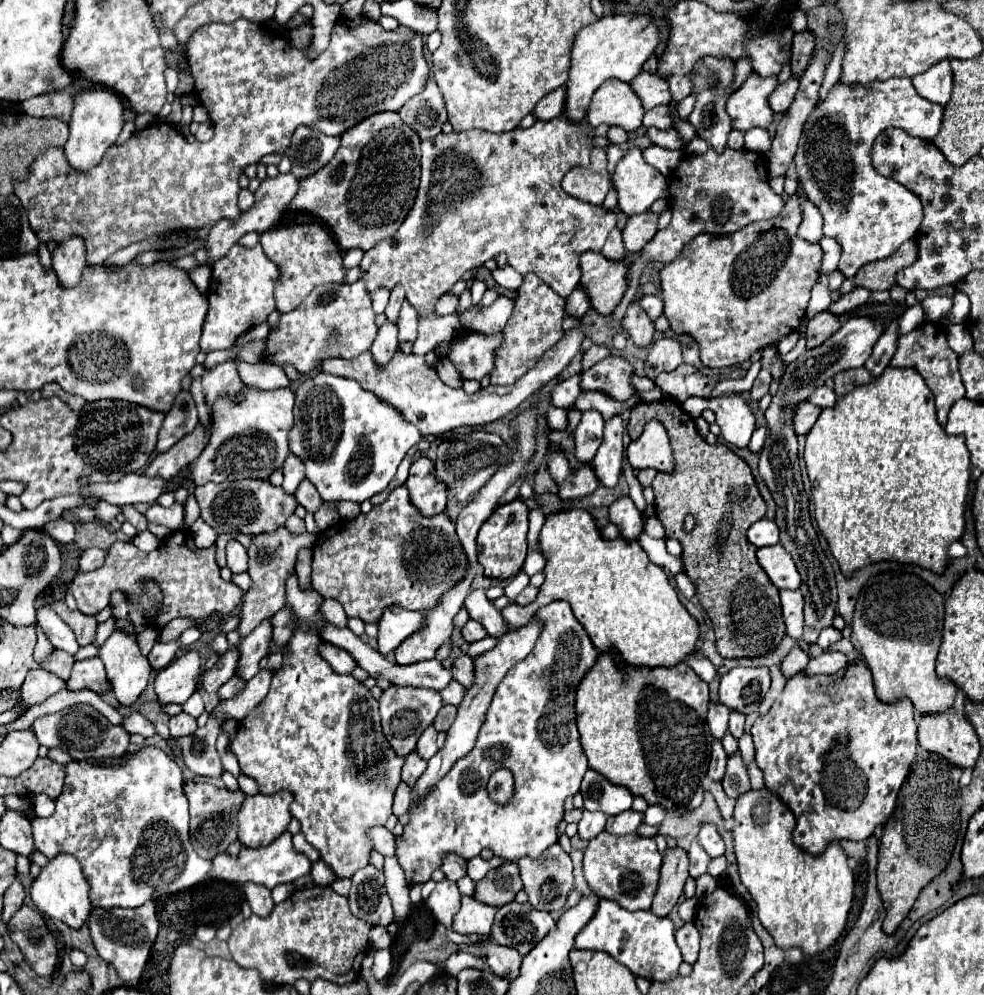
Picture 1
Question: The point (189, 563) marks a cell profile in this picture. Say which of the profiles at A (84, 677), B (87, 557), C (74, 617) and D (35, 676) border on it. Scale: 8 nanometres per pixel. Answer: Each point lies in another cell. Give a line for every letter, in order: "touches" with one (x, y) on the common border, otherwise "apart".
A: apart
B: touches (98, 567)
C: touches (84, 613)
D: apart

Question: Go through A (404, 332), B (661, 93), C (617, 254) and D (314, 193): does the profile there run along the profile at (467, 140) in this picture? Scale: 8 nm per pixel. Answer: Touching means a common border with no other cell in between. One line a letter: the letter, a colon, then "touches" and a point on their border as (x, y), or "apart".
A: touches (417, 317)
B: apart
C: touches (606, 239)
D: touches (411, 206)

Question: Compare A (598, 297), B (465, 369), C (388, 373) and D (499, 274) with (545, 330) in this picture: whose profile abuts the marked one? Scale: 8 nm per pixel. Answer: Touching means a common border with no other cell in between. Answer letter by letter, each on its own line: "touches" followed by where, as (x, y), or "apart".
A: apart
B: touches (493, 353)
C: touches (531, 368)
D: touches (521, 282)

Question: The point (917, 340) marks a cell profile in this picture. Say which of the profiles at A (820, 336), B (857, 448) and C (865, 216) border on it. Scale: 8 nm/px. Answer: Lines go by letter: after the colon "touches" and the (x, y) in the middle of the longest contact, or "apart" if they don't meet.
A: apart
B: touches (927, 387)
C: apart

